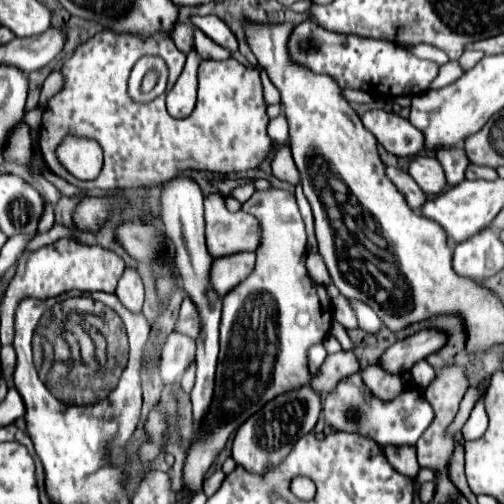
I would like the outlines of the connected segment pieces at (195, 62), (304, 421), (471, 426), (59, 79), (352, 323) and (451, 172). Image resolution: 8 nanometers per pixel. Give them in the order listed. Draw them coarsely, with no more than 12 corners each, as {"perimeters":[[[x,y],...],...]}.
{"perimeters":[[[187,52],[177,84],[167,92],[167,110],[187,118],[197,100],[201,58]],[[309,384],[273,398],[237,430],[233,460],[263,474],[315,428]],[[477,402],[461,432],[465,440],[481,438],[487,412]],[[53,70],[43,84],[41,102],[45,108],[63,90],[63,72]],[[343,296],[333,300],[333,316],[347,330],[357,318]],[[463,146],[441,148],[441,162],[447,186],[465,180],[469,158]]]}

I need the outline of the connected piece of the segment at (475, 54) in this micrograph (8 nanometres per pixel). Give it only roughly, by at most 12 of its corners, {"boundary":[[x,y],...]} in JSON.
{"boundary":[[465,50],[459,58],[463,70],[480,62],[483,52]]}

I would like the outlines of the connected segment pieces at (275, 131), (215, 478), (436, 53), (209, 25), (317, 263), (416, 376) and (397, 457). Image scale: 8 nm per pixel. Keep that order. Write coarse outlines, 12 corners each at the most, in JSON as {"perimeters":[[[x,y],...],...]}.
{"perimeters":[[[283,114],[267,128],[277,144],[287,141],[288,123]],[[218,470],[205,478],[203,492],[207,497],[215,494],[225,476]],[[427,44],[409,48],[419,58],[429,58],[437,64],[447,64],[443,50]],[[193,16],[195,28],[231,54],[237,40],[223,20],[213,16]],[[319,256],[307,258],[309,276],[319,284],[329,284],[329,274]],[[419,360],[409,374],[419,388],[435,378],[427,360]],[[415,446],[385,448],[389,464],[403,476],[415,478],[419,462]]]}

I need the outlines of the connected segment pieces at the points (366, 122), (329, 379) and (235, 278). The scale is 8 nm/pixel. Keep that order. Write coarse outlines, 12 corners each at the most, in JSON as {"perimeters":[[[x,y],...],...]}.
{"perimeters":[[[383,110],[361,116],[363,126],[395,156],[425,150],[423,134]],[[353,352],[327,356],[311,386],[325,396],[329,384],[359,372]],[[255,252],[215,258],[211,286],[225,296],[255,268]]]}

